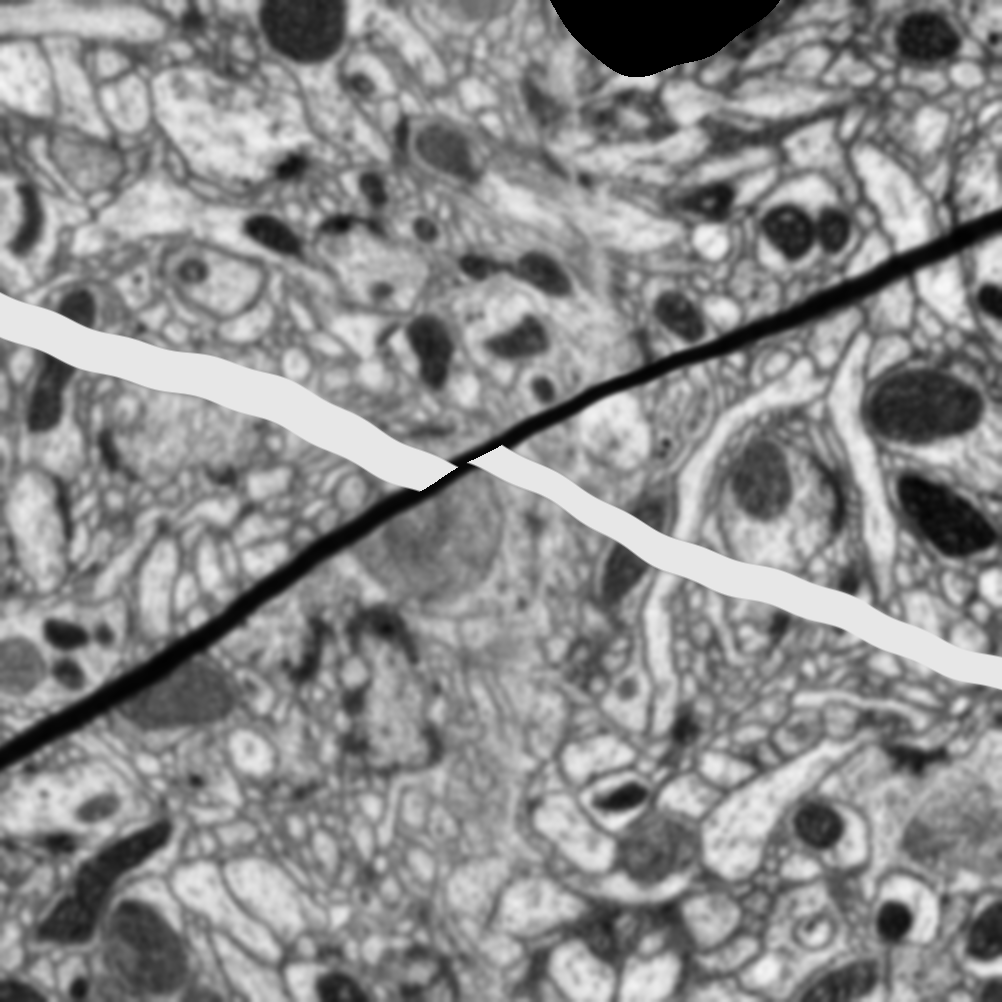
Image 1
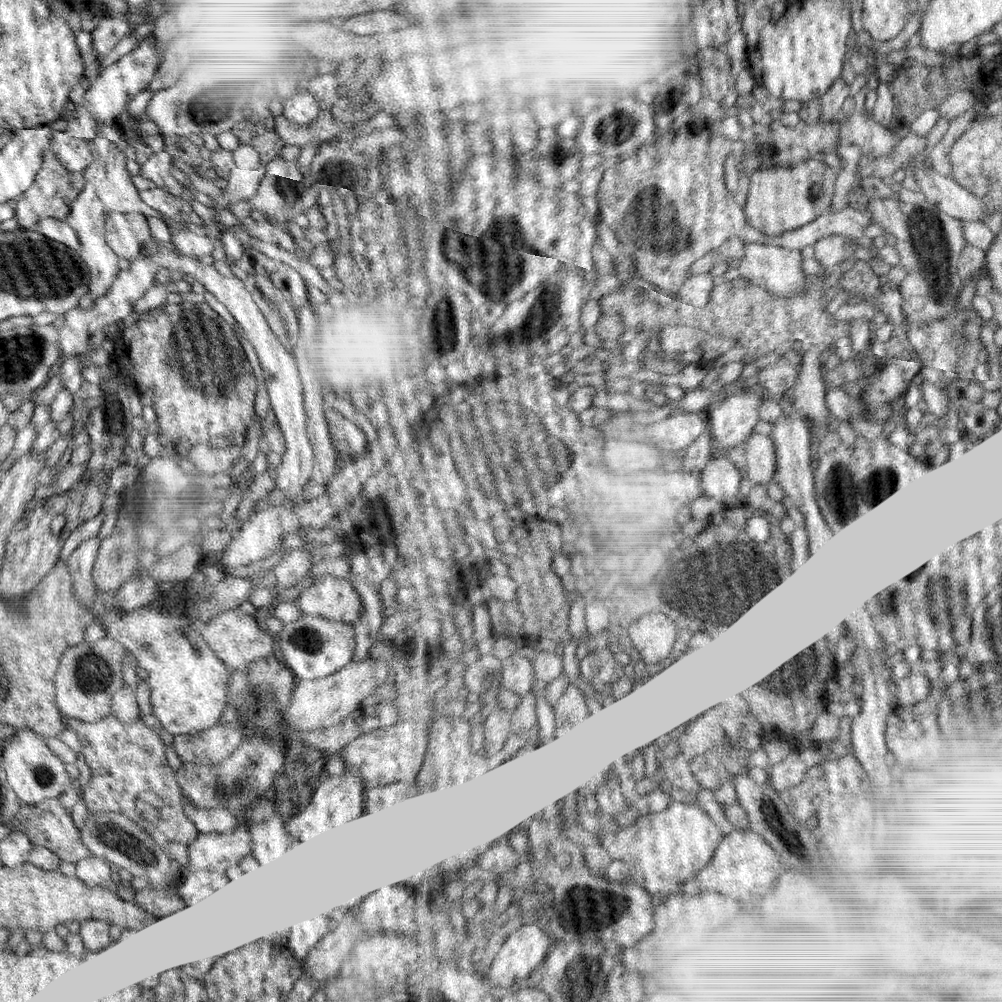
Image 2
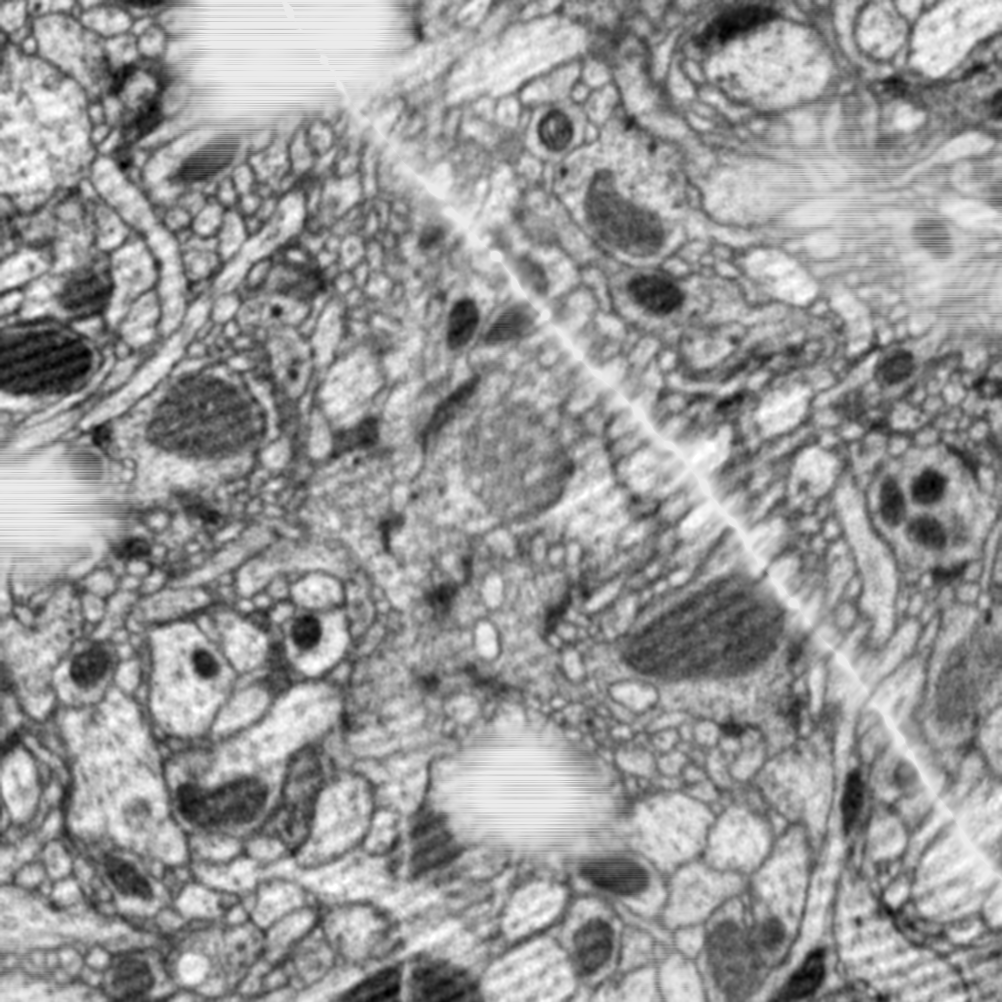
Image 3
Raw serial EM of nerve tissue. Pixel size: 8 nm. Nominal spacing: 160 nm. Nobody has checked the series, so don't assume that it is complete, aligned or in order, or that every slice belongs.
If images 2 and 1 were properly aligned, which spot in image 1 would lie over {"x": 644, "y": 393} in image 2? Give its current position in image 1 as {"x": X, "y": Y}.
{"x": 295, "y": 494}

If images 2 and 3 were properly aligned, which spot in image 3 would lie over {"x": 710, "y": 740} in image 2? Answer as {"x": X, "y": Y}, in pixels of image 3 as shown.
{"x": 677, "y": 741}

